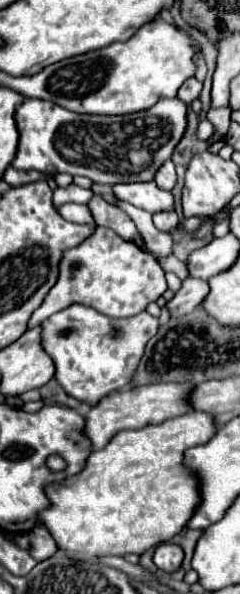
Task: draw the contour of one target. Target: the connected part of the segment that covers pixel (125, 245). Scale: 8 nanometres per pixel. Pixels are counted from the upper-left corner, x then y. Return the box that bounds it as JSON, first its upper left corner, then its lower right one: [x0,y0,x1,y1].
[31,228,167,326]

